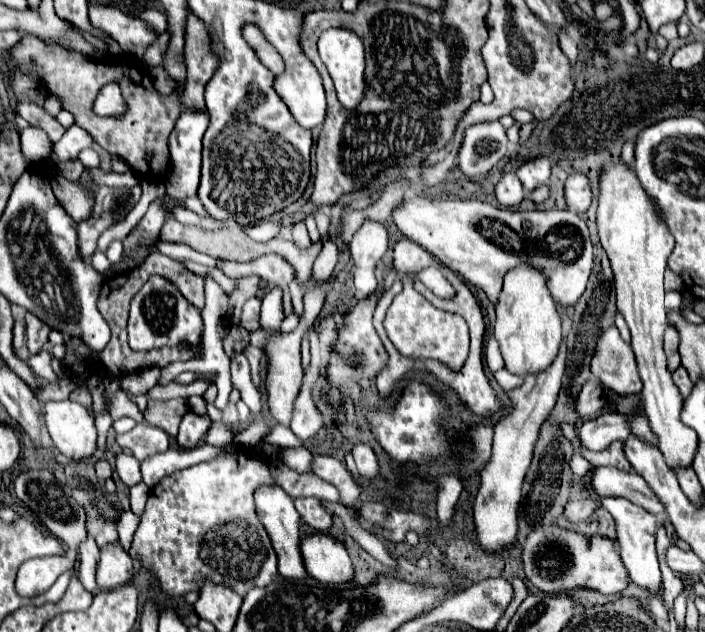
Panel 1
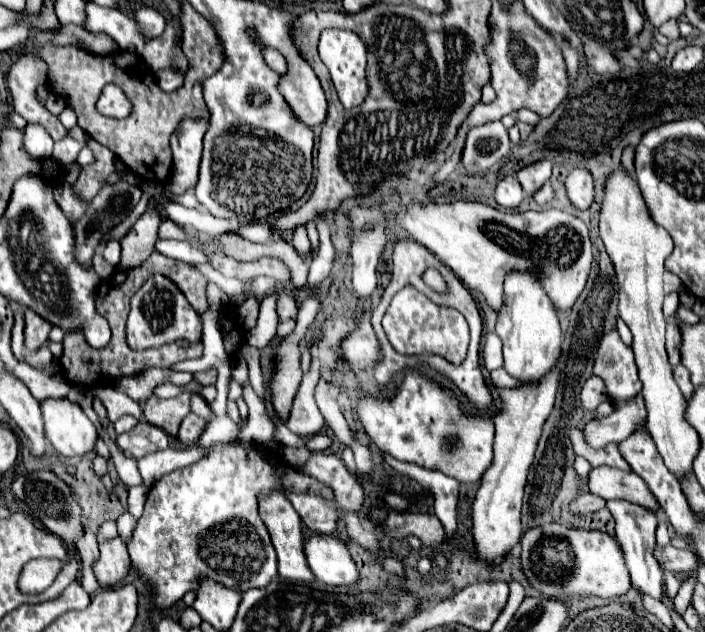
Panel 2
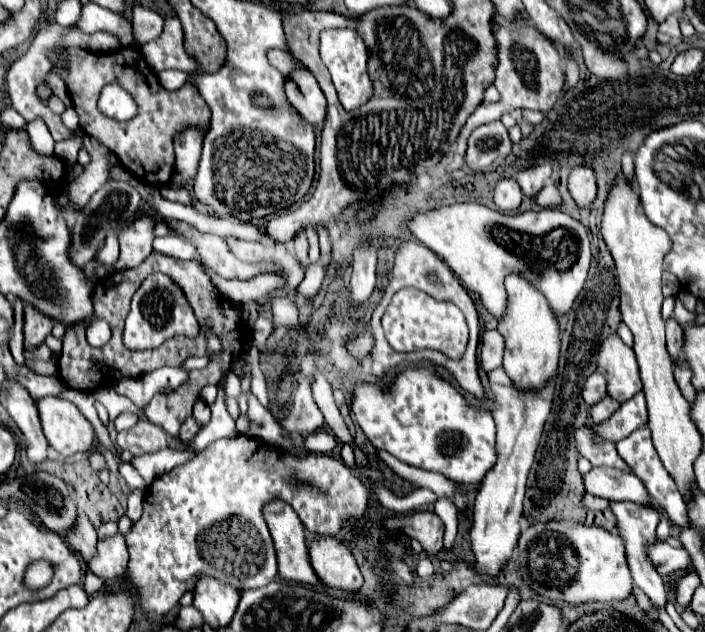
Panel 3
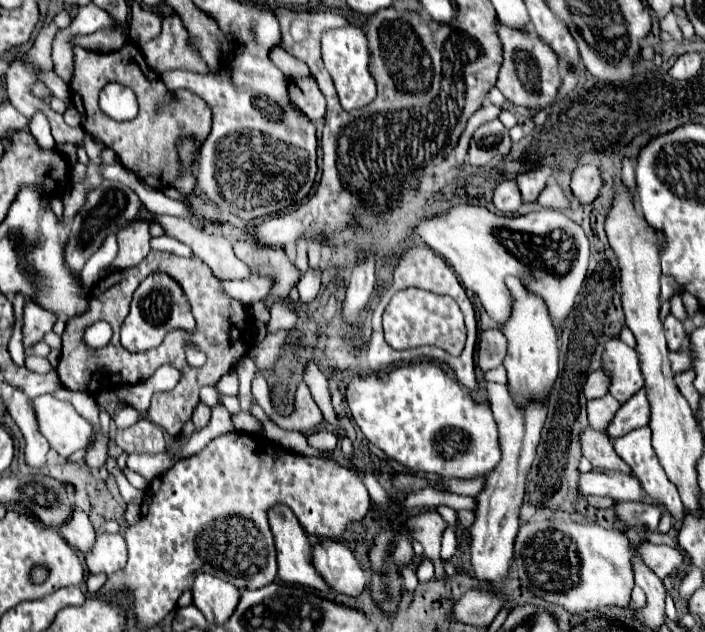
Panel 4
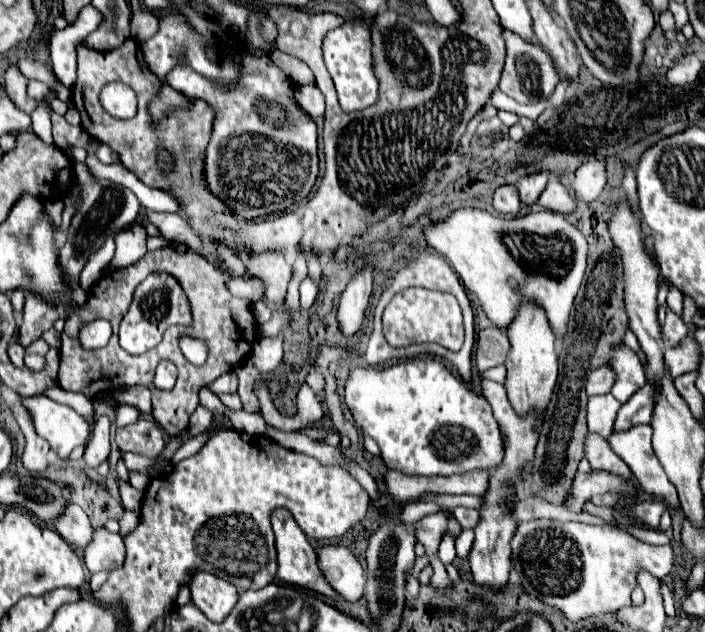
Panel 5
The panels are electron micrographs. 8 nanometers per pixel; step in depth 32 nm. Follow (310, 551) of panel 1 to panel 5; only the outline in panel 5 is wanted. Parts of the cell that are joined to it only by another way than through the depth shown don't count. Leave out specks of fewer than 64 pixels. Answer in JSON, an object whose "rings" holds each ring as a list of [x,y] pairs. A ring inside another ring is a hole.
{"rings":[[[324,546],[318,550],[318,562],[332,588],[348,602],[362,598],[366,576],[360,560],[346,546]]]}

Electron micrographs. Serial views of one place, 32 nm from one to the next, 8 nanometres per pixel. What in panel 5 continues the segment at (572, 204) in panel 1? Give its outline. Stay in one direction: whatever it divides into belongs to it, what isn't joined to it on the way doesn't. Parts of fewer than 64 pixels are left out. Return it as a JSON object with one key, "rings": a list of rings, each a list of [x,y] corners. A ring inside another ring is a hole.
{"rings":[[[594,160],[594,162],[582,164],[576,170],[572,188],[580,200],[592,202],[600,196],[600,192],[604,190],[604,184],[606,184],[606,164],[602,160]]]}

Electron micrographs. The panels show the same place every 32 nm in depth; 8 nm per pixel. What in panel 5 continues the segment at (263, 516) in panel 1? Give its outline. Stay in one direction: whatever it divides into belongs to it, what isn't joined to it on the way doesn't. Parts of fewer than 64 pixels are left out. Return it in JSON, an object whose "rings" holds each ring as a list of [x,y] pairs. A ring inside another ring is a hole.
{"rings":[[[278,508],[272,512],[272,528],[276,534],[276,550],[278,550],[278,580],[290,586],[298,586],[298,588],[308,588],[314,590],[326,598],[338,600],[336,590],[328,584],[328,580],[324,578],[320,566],[318,566],[318,556],[314,552],[314,548],[310,546],[306,534],[298,528],[298,524],[294,522],[294,518],[290,516],[288,510]]]}

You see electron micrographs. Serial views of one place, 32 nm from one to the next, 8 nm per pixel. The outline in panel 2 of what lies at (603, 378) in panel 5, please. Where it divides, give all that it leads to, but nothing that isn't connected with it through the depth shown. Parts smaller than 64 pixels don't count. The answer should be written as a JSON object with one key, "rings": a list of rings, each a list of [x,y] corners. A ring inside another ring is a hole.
{"rings":[[[590,376],[590,380],[582,388],[580,398],[584,410],[592,414],[598,408],[598,404],[602,404],[608,398],[608,394],[604,392],[604,380],[600,380],[600,376]]]}

